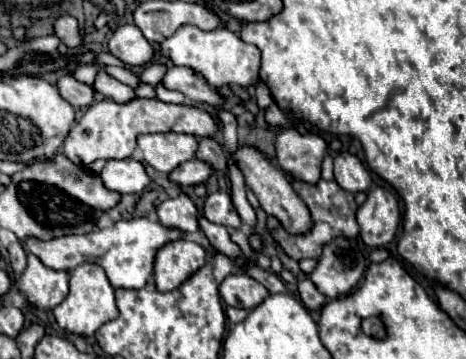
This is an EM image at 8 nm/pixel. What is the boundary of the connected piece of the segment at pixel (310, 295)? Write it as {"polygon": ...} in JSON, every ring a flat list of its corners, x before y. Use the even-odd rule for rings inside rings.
{"polygon":[[309,277,299,279,299,295,307,309,319,309,325,303,325,295,315,287,315,283]]}

